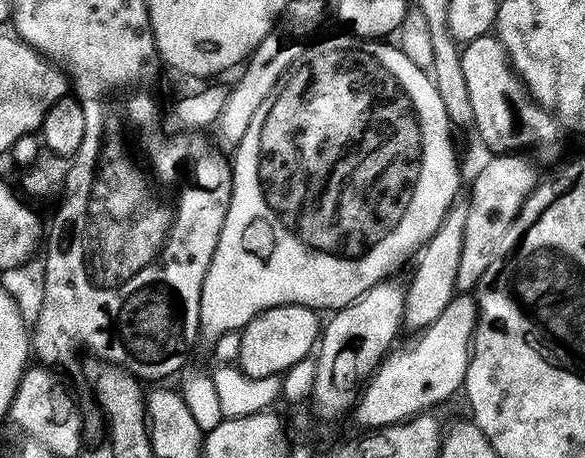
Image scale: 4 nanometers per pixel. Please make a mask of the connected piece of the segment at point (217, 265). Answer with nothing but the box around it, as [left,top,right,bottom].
[200,34,460,346]

